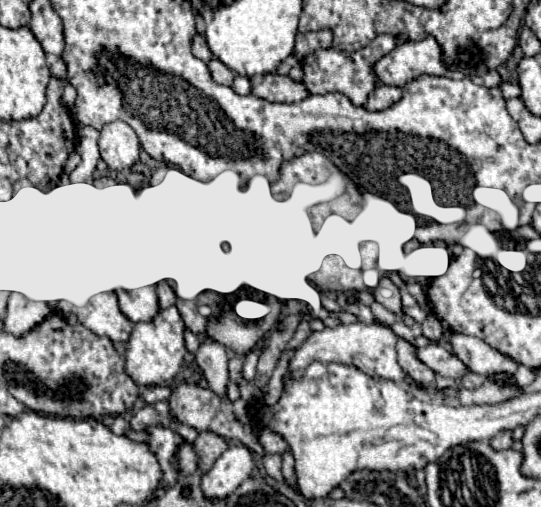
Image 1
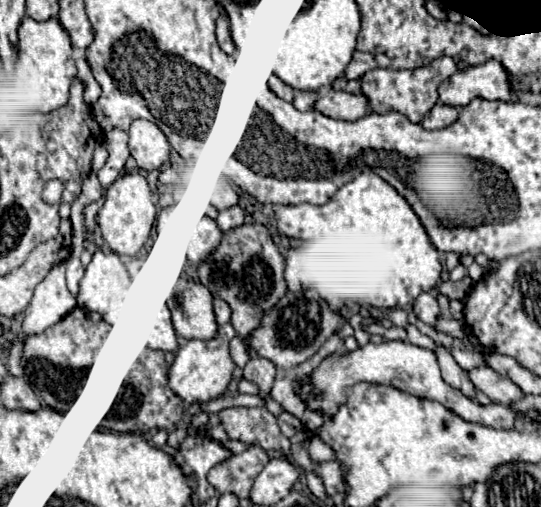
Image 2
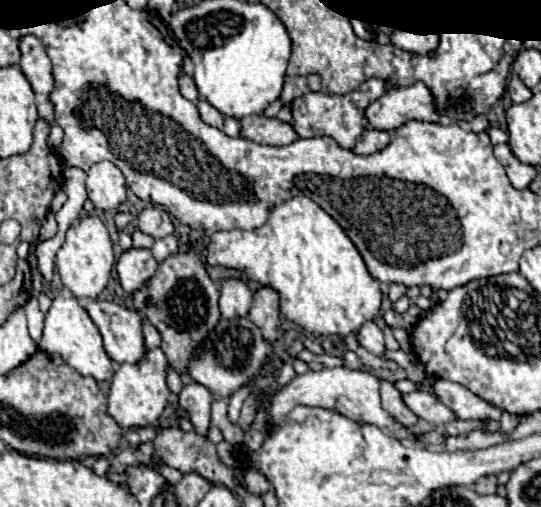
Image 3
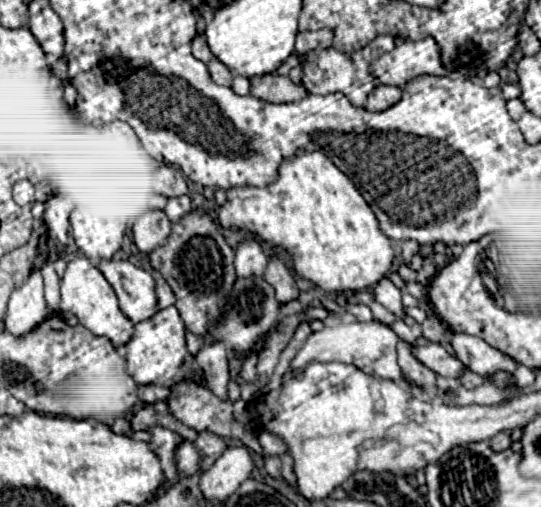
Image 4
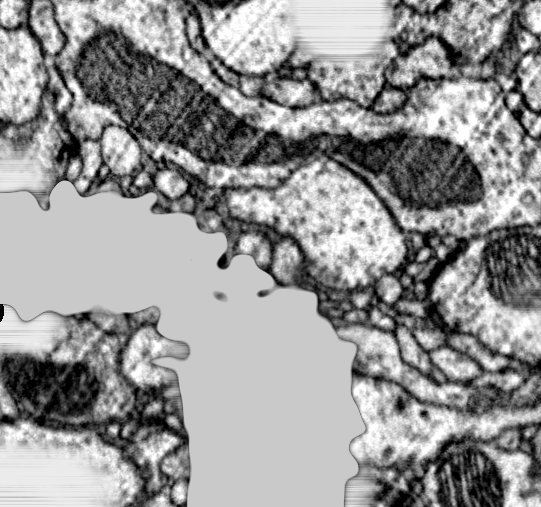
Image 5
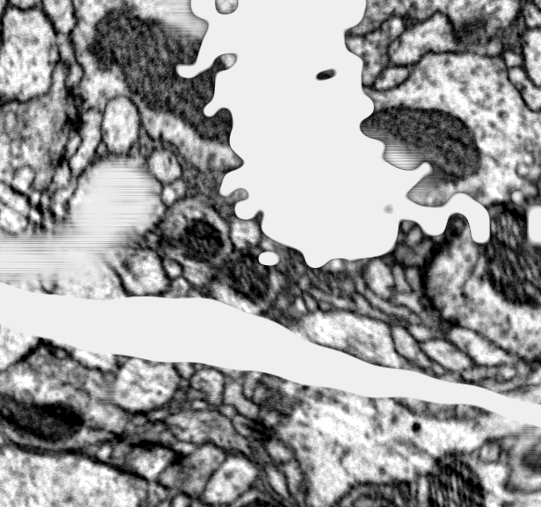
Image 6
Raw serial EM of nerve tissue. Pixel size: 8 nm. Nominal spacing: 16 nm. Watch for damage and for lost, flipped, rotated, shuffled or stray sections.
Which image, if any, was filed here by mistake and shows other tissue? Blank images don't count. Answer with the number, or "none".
none

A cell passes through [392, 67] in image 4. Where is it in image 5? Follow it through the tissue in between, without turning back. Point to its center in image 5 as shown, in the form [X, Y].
[431, 59]

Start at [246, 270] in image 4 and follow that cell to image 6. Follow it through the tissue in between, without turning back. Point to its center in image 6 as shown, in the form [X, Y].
[244, 229]

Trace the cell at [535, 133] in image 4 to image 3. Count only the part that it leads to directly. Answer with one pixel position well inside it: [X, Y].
[521, 175]

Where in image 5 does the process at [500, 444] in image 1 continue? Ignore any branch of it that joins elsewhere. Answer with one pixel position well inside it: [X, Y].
[510, 440]

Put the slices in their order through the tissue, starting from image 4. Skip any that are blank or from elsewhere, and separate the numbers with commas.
4, 1, 3, 6, 2, 5

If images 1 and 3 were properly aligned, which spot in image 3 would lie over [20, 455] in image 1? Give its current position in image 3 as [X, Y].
[3, 494]

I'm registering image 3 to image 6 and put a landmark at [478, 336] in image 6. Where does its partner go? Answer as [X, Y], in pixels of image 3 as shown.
[460, 389]

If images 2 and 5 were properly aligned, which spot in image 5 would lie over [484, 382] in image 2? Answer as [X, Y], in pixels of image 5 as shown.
[443, 361]

